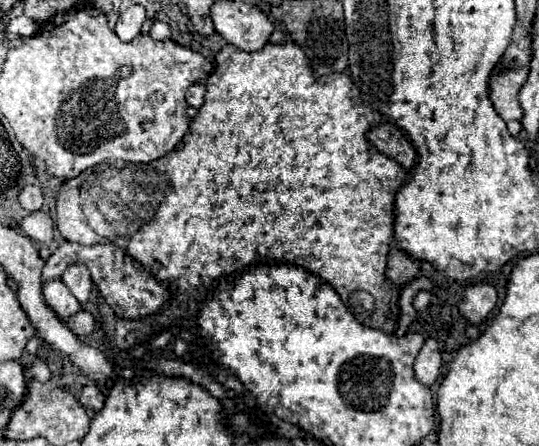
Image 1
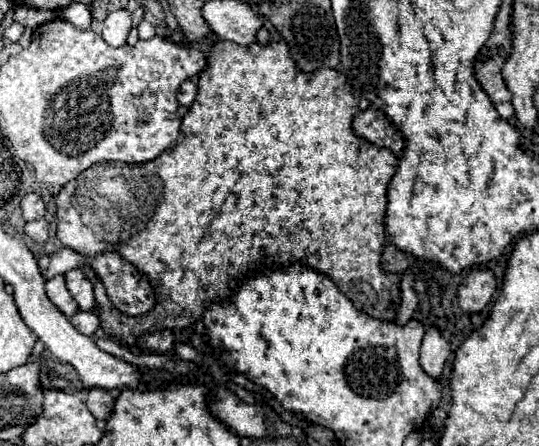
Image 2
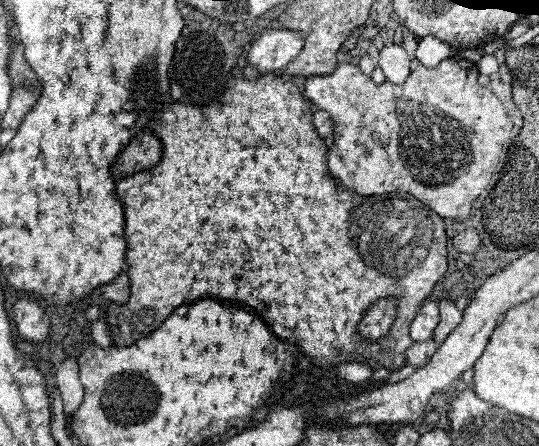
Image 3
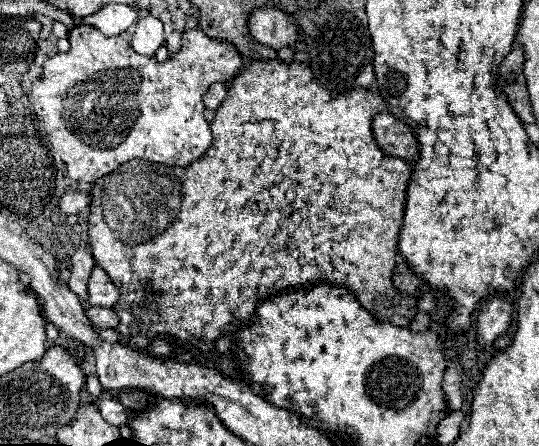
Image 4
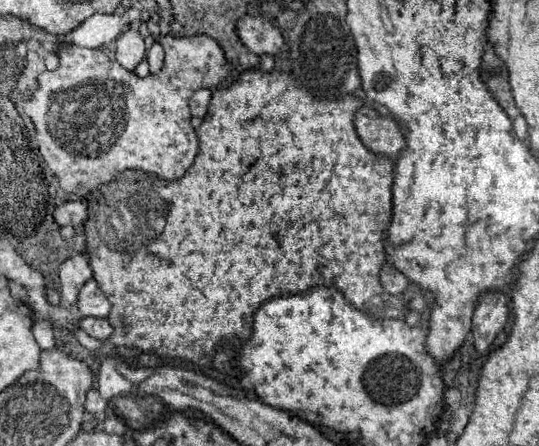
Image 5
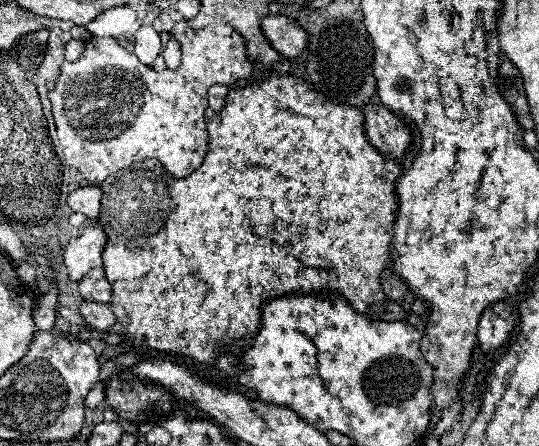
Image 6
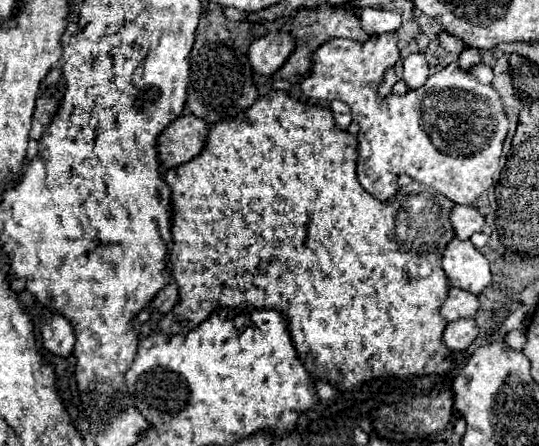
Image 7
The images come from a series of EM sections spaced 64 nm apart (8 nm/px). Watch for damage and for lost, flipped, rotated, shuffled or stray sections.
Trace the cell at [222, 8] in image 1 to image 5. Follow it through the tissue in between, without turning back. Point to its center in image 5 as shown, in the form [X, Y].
[263, 38]

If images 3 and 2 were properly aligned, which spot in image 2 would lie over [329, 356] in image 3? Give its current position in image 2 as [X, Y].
[175, 326]

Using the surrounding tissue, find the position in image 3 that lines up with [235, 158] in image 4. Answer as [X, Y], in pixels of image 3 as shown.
[300, 184]

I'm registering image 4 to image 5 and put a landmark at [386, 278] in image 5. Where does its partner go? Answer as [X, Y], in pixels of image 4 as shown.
[392, 281]

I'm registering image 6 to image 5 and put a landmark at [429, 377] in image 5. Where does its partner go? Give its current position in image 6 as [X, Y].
[430, 382]

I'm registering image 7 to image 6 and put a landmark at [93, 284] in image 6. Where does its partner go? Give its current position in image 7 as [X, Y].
[462, 305]

